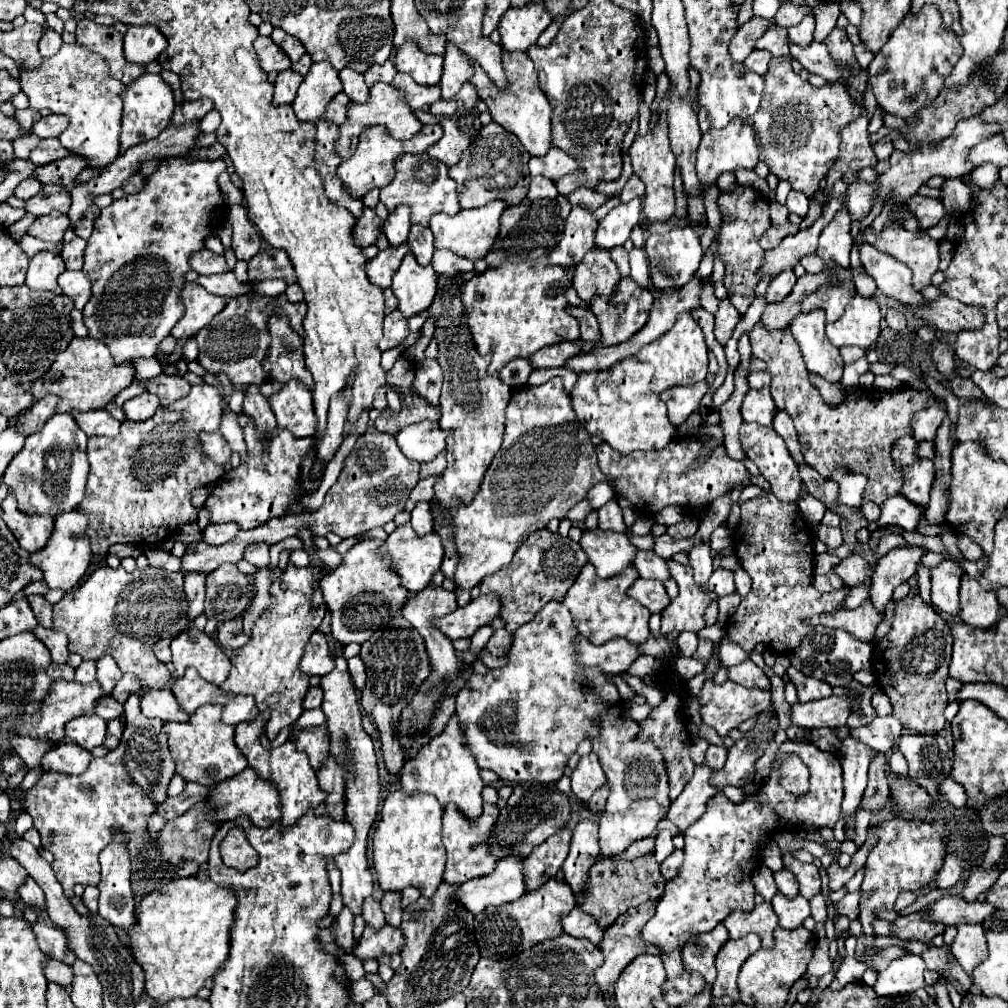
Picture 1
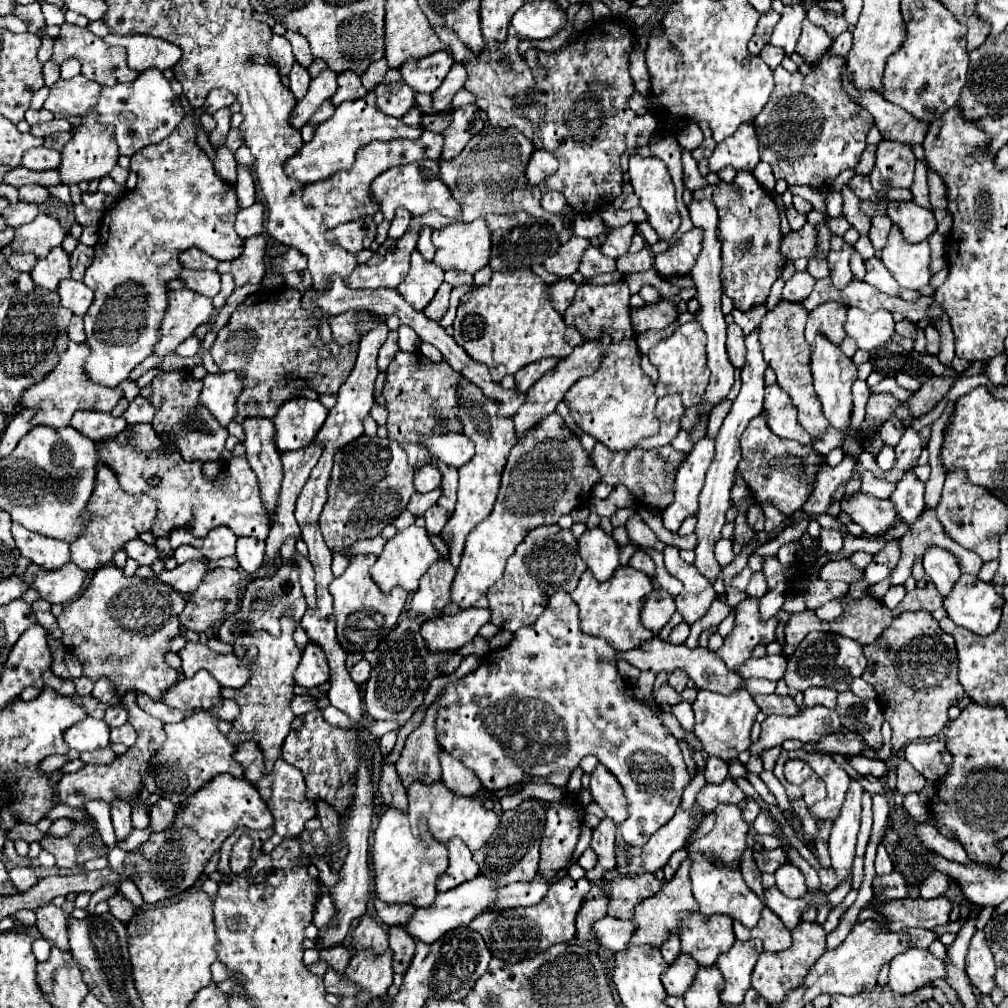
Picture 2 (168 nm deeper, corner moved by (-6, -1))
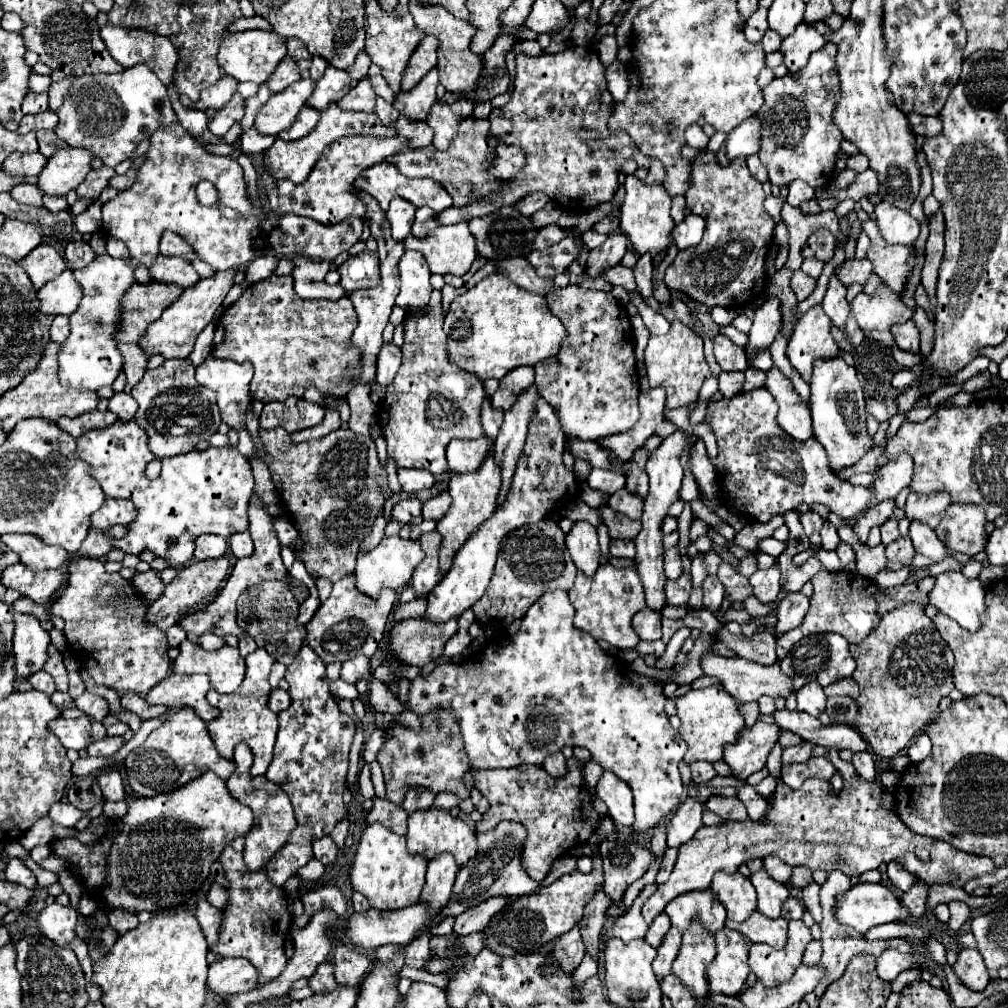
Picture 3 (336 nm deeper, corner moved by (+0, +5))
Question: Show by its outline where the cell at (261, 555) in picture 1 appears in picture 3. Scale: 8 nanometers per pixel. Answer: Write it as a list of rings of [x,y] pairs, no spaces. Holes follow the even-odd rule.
[[[240,532],[240,534],[234,534],[230,538],[230,548],[234,552],[236,558],[244,558],[244,556],[250,556],[252,550],[254,550],[254,544],[252,544],[252,538],[248,532]]]

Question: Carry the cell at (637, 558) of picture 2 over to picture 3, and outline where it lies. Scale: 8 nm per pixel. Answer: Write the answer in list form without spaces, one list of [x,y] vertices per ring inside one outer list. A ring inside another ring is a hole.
[[[612,540],[610,542],[610,554],[616,558],[634,558],[634,542],[632,540]]]

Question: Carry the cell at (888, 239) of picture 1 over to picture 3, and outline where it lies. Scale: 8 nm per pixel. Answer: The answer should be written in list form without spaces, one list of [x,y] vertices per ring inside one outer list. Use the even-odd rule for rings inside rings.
[[[874,220],[864,222],[862,230],[870,238],[870,248],[866,252],[866,258],[872,262],[874,272],[892,290],[902,292],[902,284],[904,284],[906,272],[908,272],[910,248],[898,246],[898,244],[892,244],[892,246],[886,244],[884,238],[880,238],[880,232],[878,232],[878,226],[876,226]]]

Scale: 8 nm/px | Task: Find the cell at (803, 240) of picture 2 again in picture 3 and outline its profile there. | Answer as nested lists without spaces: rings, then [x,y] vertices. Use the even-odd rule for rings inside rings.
[[[818,230],[804,244],[802,256],[804,258],[816,258],[816,260],[828,262],[834,256],[836,246],[838,246],[838,242],[836,242],[836,238],[832,236],[830,230]]]

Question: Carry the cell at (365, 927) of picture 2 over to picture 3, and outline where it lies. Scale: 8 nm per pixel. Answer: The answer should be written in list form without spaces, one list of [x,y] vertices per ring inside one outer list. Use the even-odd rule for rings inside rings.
[[[336,946],[334,952],[334,976],[340,986],[358,986],[370,968],[370,960],[364,952],[352,946]]]

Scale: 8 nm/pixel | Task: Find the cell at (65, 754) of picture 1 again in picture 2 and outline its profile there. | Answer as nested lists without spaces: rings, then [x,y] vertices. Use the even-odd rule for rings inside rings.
[[[110,748],[98,750],[98,752],[82,752],[80,760],[84,764],[110,764],[110,760],[114,760],[114,752],[110,752]]]

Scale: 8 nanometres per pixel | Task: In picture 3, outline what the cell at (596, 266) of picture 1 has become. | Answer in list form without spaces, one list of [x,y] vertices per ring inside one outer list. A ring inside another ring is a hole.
[[[576,284],[550,292],[546,304],[562,320],[568,336],[556,356],[534,366],[534,384],[538,394],[554,408],[562,432],[580,440],[598,440],[632,428],[640,416],[640,378],[626,308],[612,292],[584,290]]]

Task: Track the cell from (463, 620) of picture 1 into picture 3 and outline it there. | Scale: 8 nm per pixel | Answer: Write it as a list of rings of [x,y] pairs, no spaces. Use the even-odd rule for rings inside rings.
[[[424,618],[396,622],[390,630],[386,656],[408,666],[424,666],[442,654],[444,644],[456,632],[456,622],[456,618],[444,624],[432,624]]]

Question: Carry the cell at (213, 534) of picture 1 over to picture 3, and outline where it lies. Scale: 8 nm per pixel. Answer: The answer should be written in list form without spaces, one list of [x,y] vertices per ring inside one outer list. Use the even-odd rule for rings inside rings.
[[[204,534],[204,536],[196,538],[194,558],[196,558],[196,560],[220,558],[220,556],[226,554],[226,550],[228,550],[226,538],[220,538],[220,536],[216,536],[216,534]]]

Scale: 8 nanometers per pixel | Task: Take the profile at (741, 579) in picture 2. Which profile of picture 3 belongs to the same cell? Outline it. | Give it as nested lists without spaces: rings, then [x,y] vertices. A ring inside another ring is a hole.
[[[752,552],[750,556],[746,556],[746,558],[742,558],[742,560],[740,560],[740,574],[742,574],[742,576],[750,578],[750,576],[752,576],[756,570],[758,570],[756,552]]]

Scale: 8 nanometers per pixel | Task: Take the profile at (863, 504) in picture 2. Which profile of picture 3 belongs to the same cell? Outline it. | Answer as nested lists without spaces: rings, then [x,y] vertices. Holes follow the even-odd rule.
[[[766,388],[742,392],[734,398],[722,398],[708,402],[710,424],[716,442],[718,456],[712,458],[716,468],[716,484],[720,502],[740,512],[748,520],[768,522],[780,512],[788,512],[798,504],[824,504],[830,512],[842,520],[860,516],[872,502],[872,490],[852,486],[846,480],[836,478],[828,470],[828,458],[824,446],[814,438],[800,442],[784,434],[776,422],[778,404]]]

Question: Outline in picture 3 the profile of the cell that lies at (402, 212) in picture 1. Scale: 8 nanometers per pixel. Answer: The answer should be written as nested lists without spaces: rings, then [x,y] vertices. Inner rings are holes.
[[[394,198],[390,202],[390,208],[388,208],[388,220],[390,220],[390,226],[392,226],[392,238],[402,242],[408,234],[410,234],[410,228],[414,224],[414,212],[416,212],[416,206],[406,202],[404,198]]]

